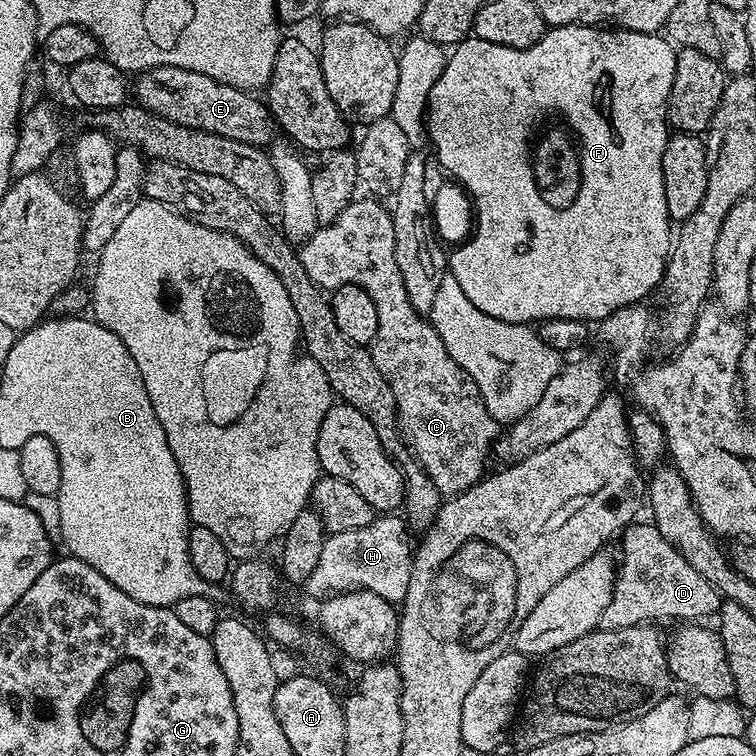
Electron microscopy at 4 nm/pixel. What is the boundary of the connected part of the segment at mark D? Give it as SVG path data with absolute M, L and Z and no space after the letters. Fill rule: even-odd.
M633 522L623 529L616 581L610 606L602 610L599 627L603 631L629 628L635 624L660 622L669 616L676 622L700 622L703 616L715 617L722 603L720 593L678 554L678 550L657 530L655 523Z

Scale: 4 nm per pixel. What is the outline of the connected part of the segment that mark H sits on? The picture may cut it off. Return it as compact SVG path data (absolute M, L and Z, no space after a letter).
M380 514L372 519L370 526L362 526L358 530L331 533L322 546L318 566L314 566L310 578L306 578L302 586L303 591L308 591L312 596L327 598L335 596L337 592L363 590L378 594L378 598L383 600L402 602L406 598L406 586L410 586L410 570L414 555L414 540L412 544L408 535L410 535L410 529L403 515L400 514Z

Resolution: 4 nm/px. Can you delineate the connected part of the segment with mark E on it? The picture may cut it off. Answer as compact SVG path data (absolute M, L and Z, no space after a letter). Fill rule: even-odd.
M157 65L145 69L135 80L135 103L168 121L256 147L267 147L275 137L278 125L267 103L263 99L258 100L254 97L257 95L247 89L227 86L209 75L172 65Z

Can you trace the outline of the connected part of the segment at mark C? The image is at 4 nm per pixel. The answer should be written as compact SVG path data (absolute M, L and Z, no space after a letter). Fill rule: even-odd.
M353 199L346 210L334 218L334 222L320 226L308 240L301 243L298 255L306 274L310 274L312 281L321 288L339 288L342 283L340 272L348 272L347 283L362 286L366 294L374 298L374 310L378 310L378 334L370 345L370 351L378 370L382 370L386 382L394 390L396 419L401 433L430 482L438 486L441 497L451 498L459 492L470 490L479 480L484 479L484 463L498 439L498 422L486 410L476 383L446 350L432 323L416 312L414 306L410 306L406 282L402 282L402 274L394 258L394 222L391 211L385 205L383 208L379 199L360 199Z

